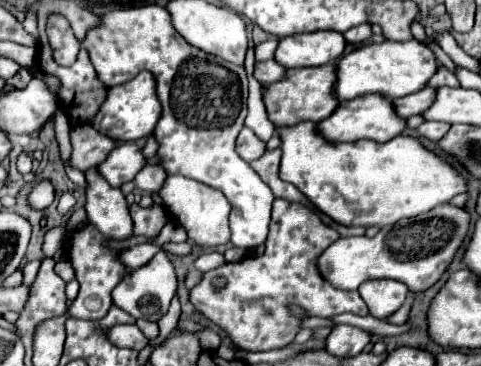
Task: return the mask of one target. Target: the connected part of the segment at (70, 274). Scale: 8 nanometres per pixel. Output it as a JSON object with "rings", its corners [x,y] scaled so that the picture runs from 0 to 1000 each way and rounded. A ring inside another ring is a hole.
{"rings":[[[143,710],[116,716],[112,740],[121,749],[121,754],[129,754],[129,765],[133,765],[133,770],[141,770],[141,765],[156,760],[156,743]]]}

